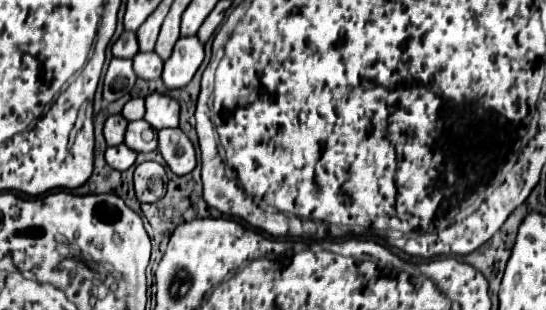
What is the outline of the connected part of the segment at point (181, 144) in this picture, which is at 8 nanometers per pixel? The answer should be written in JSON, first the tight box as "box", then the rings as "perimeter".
{"box":[159,128,197,176],"perimeter":[[[181,128],[159,130],[159,152],[173,174],[185,176],[197,166],[195,148]]]}

